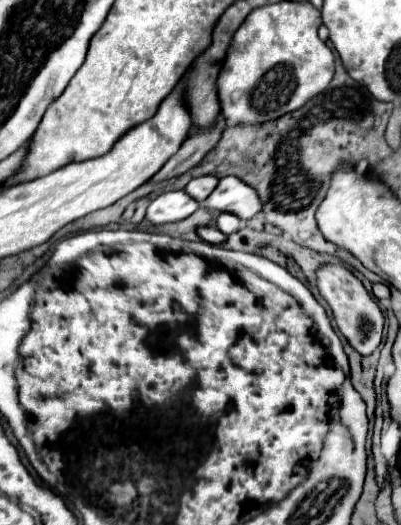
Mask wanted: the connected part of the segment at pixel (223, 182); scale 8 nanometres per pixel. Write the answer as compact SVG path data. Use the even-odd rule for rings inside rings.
M235 176L221 178L217 188L203 204L213 212L231 212L241 220L249 220L261 210L261 200L253 188Z

